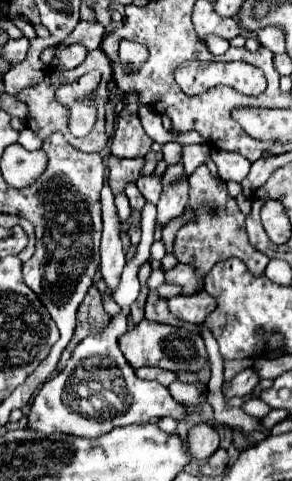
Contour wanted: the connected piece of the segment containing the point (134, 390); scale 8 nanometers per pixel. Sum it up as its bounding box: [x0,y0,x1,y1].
[28,200,184,438]

